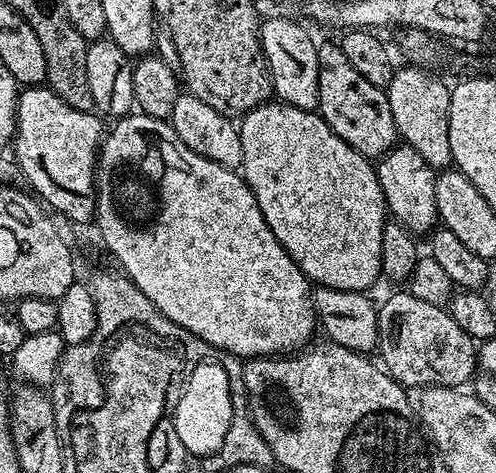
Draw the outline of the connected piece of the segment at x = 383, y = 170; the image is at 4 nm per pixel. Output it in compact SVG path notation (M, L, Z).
M398 144L393 147L389 153L376 163L377 179L379 180L379 188L383 188L383 196L385 197L386 211L391 215L392 221L403 224L403 228L409 230L414 236L428 235L430 231L438 225L437 205L435 204L435 184L437 183L438 171L431 168L431 164L427 164L427 160L423 160L423 156L419 156L419 152L415 152L415 148L404 144Z

